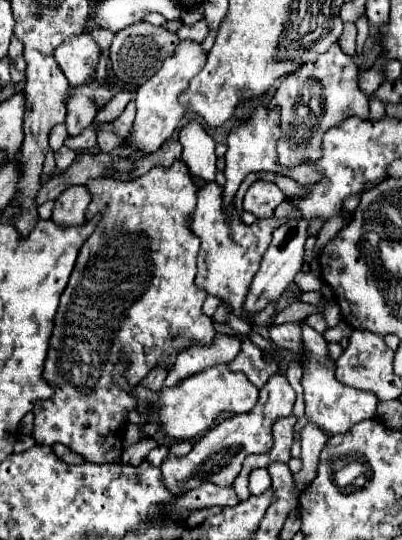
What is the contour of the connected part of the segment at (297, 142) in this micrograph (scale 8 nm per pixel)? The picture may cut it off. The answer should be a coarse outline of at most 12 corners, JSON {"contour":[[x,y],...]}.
{"contour":[[337,43],[283,77],[277,163],[317,161],[323,133],[369,119]]}

